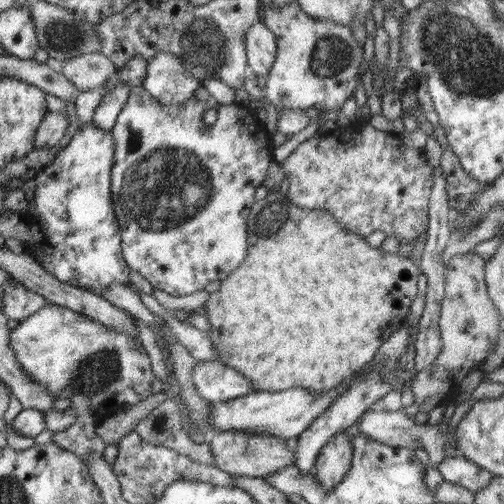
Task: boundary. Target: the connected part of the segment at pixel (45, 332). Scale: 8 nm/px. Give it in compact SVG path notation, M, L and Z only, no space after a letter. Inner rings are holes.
M50 303L21 320L18 327L11 330L9 343L25 373L46 387L54 400L71 400L71 407L75 410L77 418L68 428L52 433L51 441L64 450L72 451L82 460L90 453L102 455L106 448L107 444L95 431L100 421L124 405L135 405L153 395L152 380L155 376L152 373L150 357L142 347L141 341L65 306Z

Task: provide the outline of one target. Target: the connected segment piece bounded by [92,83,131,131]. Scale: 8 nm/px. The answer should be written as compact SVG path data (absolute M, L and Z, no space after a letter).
M118 83L109 89L96 107L92 122L102 130L111 131L130 91L130 85L126 83Z

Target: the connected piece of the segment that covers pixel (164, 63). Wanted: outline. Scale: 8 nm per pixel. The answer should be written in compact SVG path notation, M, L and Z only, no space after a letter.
M160 52L160 54L154 55L147 62L143 88L162 104L177 106L180 103L186 102L201 85L201 82L194 80L194 78L184 70L184 66L180 64L180 59L174 54Z

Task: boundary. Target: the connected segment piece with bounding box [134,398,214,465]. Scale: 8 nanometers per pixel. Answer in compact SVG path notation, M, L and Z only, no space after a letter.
M167 398L153 408L151 413L134 427L134 431L149 443L171 448L196 462L214 465L210 440L200 444L193 442L183 427L179 406L174 399Z

